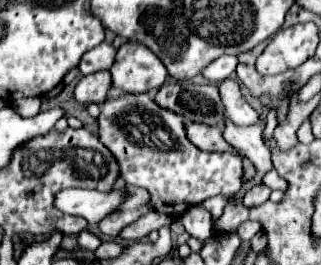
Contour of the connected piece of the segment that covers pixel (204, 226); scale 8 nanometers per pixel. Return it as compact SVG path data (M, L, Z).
M200 205L196 207L190 207L186 211L186 215L182 213L182 225L184 229L188 231L190 237L196 237L200 241L206 241L210 235L212 235L212 219L210 219L210 213L204 211Z

